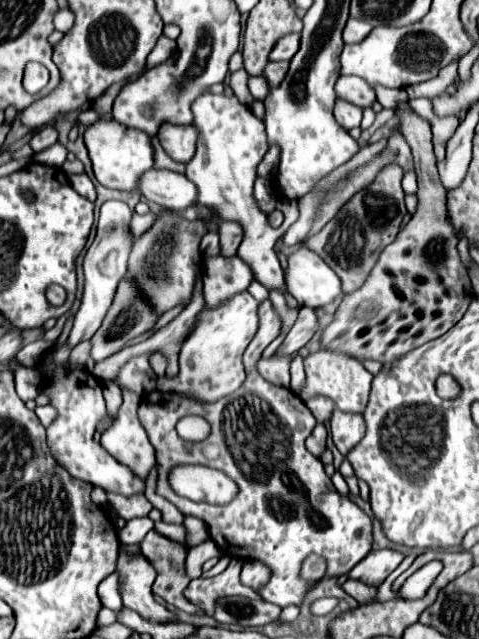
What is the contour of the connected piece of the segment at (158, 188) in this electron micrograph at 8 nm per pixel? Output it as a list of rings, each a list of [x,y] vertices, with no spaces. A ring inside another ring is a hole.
[[[156,168],[144,172],[140,178],[140,192],[146,200],[152,200],[174,212],[182,212],[184,208],[192,206],[198,196],[196,184],[192,184],[184,174]]]

